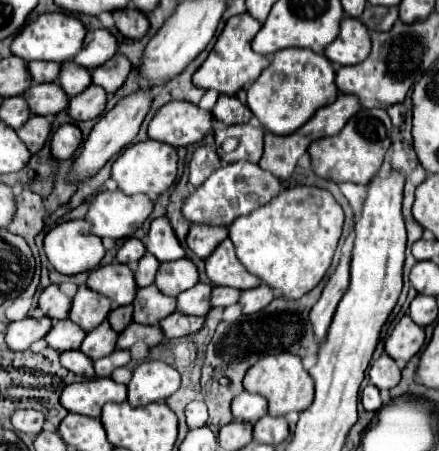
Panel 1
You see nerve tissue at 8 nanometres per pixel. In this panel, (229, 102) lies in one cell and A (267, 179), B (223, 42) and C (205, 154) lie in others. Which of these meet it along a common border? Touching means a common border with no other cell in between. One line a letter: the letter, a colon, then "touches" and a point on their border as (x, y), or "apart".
A: apart
B: touches (227, 93)
C: apart

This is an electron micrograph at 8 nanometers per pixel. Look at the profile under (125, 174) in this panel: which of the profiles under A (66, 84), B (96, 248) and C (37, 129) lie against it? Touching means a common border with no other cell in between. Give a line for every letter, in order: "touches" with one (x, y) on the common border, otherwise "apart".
A: apart
B: apart
C: apart

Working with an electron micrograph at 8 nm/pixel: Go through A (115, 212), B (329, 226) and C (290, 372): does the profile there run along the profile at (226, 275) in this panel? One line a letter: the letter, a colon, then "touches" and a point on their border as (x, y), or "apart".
A: apart
B: touches (240, 261)
C: apart

